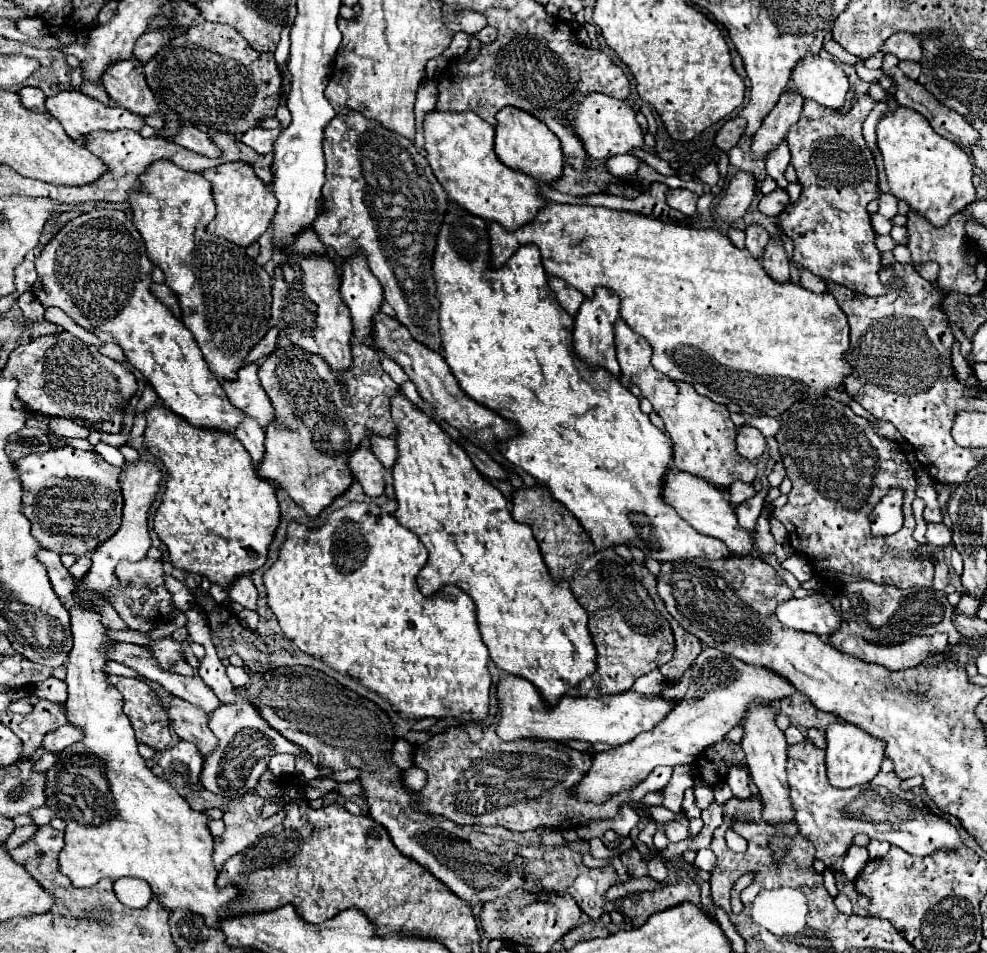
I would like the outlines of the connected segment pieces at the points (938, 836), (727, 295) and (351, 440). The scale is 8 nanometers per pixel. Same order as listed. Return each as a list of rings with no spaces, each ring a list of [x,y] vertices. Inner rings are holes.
[[[804,740],[788,746],[788,784],[790,800],[796,812],[800,832],[814,844],[816,858],[826,866],[836,864],[852,846],[856,834],[866,834],[872,840],[886,840],[892,846],[906,850],[912,856],[930,856],[936,850],[956,850],[964,846],[958,828],[928,810],[918,794],[904,790],[902,778],[896,772],[878,772],[874,780],[854,788],[834,788],[826,776],[826,752]]]
[[[548,204],[548,208],[542,208],[538,212],[538,216],[530,222],[524,224],[522,228],[508,232],[506,228],[502,228],[500,224],[492,222],[488,226],[490,232],[490,244],[492,244],[492,264],[494,266],[502,266],[508,262],[508,258],[524,244],[532,242],[540,248],[542,254],[542,264],[546,268],[546,272],[550,276],[558,276],[564,278],[568,284],[572,284],[574,288],[578,288],[584,296],[592,296],[596,286],[606,286],[618,292],[622,304],[620,304],[620,314],[626,320],[626,324],[638,332],[640,336],[644,336],[648,340],[648,344],[654,350],[652,356],[652,364],[658,372],[666,374],[672,380],[682,380],[692,384],[694,388],[698,388],[696,392],[702,396],[708,396],[714,402],[720,404],[738,404],[742,408],[742,412],[746,416],[780,416],[782,412],[786,412],[794,402],[802,400],[802,398],[822,398],[826,396],[826,390],[840,390],[844,386],[844,380],[852,374],[852,366],[846,362],[844,354],[850,346],[850,326],[846,320],[846,314],[842,312],[842,308],[838,306],[836,298],[830,292],[824,294],[816,294],[812,290],[802,288],[796,282],[778,282],[774,278],[770,278],[766,274],[766,270],[762,268],[762,262],[754,256],[750,256],[750,252],[744,248],[736,248],[728,236],[720,234],[718,230],[712,228],[690,228],[690,226],[680,226],[680,224],[672,224],[672,222],[662,222],[658,218],[648,218],[642,214],[634,214],[634,212],[618,212],[618,210],[610,210],[610,208],[594,208],[594,206],[570,206],[570,204]]]
[[[352,338],[350,344],[354,368],[342,376],[342,382],[348,384],[346,394],[340,390],[338,380],[334,380],[328,364],[320,356],[302,352],[302,348],[276,348],[258,370],[262,388],[276,414],[266,426],[266,452],[256,472],[284,488],[312,518],[352,484],[354,478],[348,468],[348,458],[368,432],[392,436],[396,430],[390,416],[390,398],[400,386],[382,370],[380,352],[374,346],[358,338]]]

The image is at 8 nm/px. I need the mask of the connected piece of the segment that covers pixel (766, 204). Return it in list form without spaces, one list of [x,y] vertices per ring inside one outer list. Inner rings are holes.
[[[776,188],[774,192],[762,196],[758,208],[760,208],[762,214],[776,218],[776,216],[780,216],[780,212],[786,208],[786,204],[788,204],[788,192],[782,190],[782,188]]]

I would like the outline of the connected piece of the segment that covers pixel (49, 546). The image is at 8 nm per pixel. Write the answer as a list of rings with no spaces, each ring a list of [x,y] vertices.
[[[70,446],[52,448],[52,450],[46,452],[46,454],[28,454],[28,456],[20,458],[20,460],[16,462],[16,472],[18,472],[18,478],[20,478],[20,482],[22,482],[22,514],[32,522],[32,536],[34,536],[46,550],[52,550],[52,552],[56,552],[56,554],[84,556],[86,552],[94,550],[98,544],[102,544],[102,542],[106,542],[110,536],[114,536],[114,532],[120,528],[120,522],[122,522],[122,494],[120,494],[118,478],[120,478],[122,468],[108,464],[98,452],[84,452],[84,450],[70,448]]]

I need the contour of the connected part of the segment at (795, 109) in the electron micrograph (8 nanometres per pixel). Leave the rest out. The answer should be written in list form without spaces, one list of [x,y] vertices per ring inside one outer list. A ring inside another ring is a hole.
[[[786,90],[780,96],[778,104],[772,108],[772,112],[764,118],[764,124],[760,126],[760,130],[754,134],[754,140],[752,140],[754,156],[764,158],[770,150],[778,148],[778,144],[786,138],[792,124],[796,124],[796,120],[800,118],[802,102],[804,100],[802,96],[798,96],[798,92]]]

